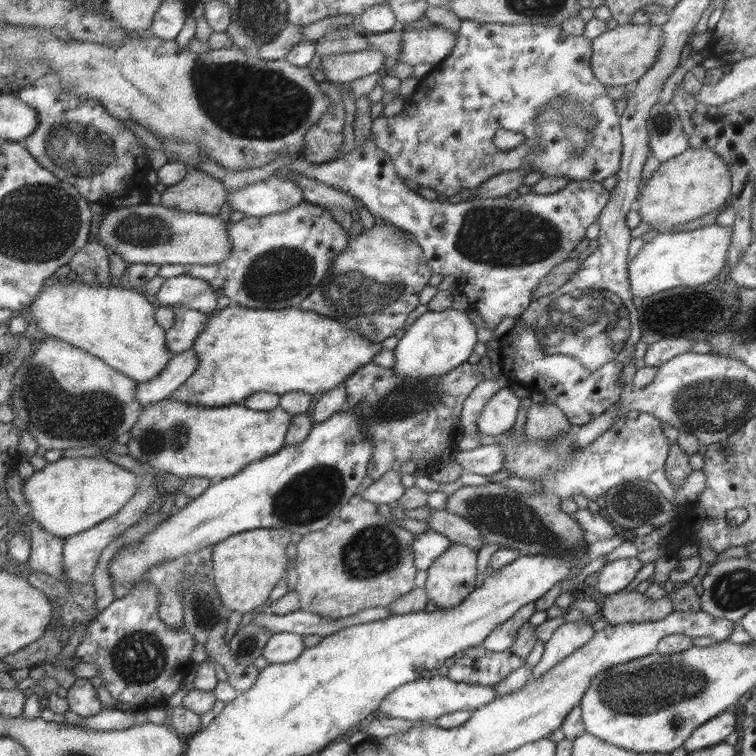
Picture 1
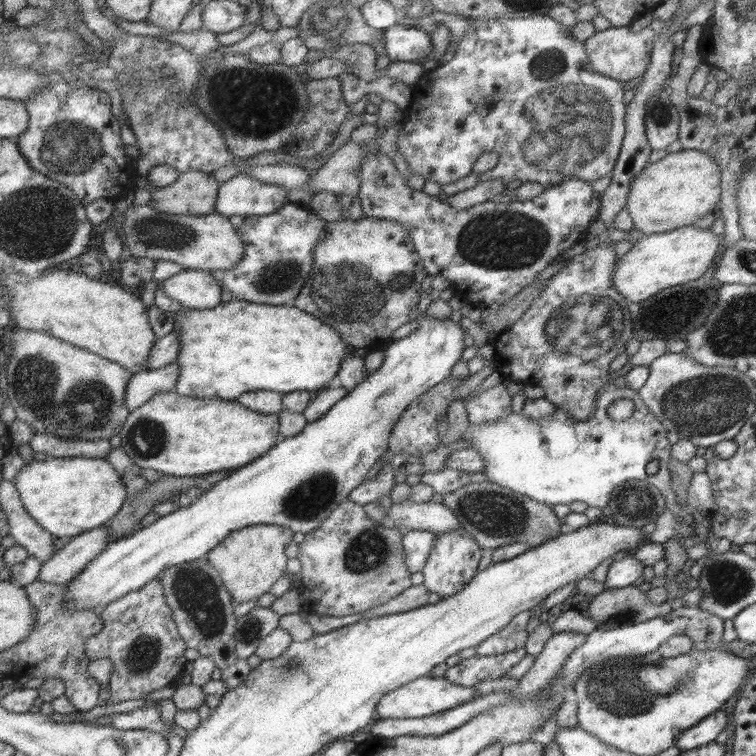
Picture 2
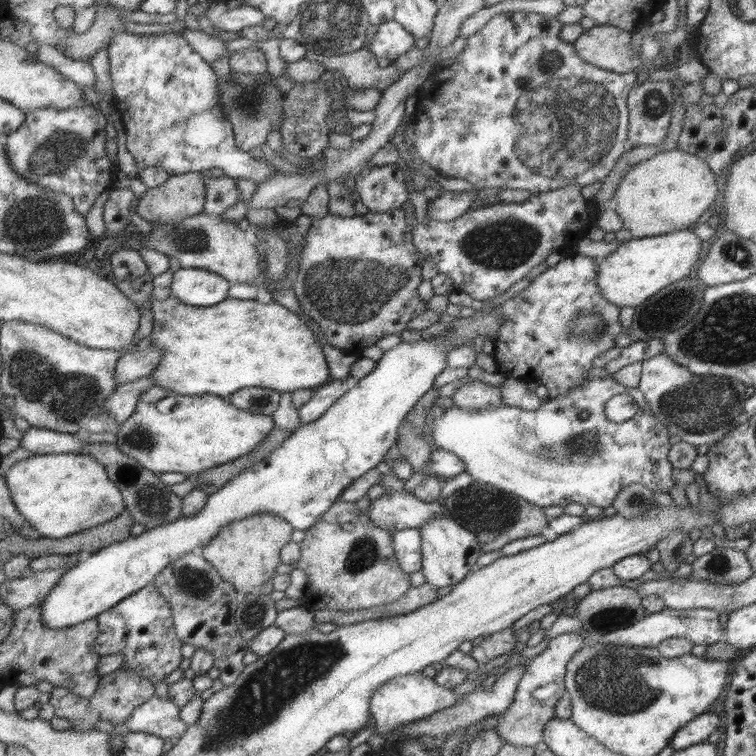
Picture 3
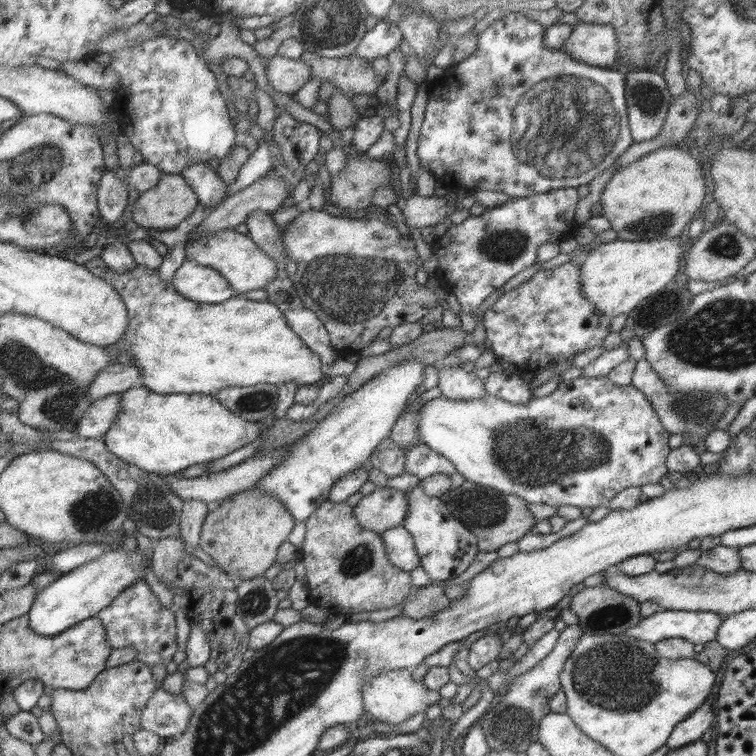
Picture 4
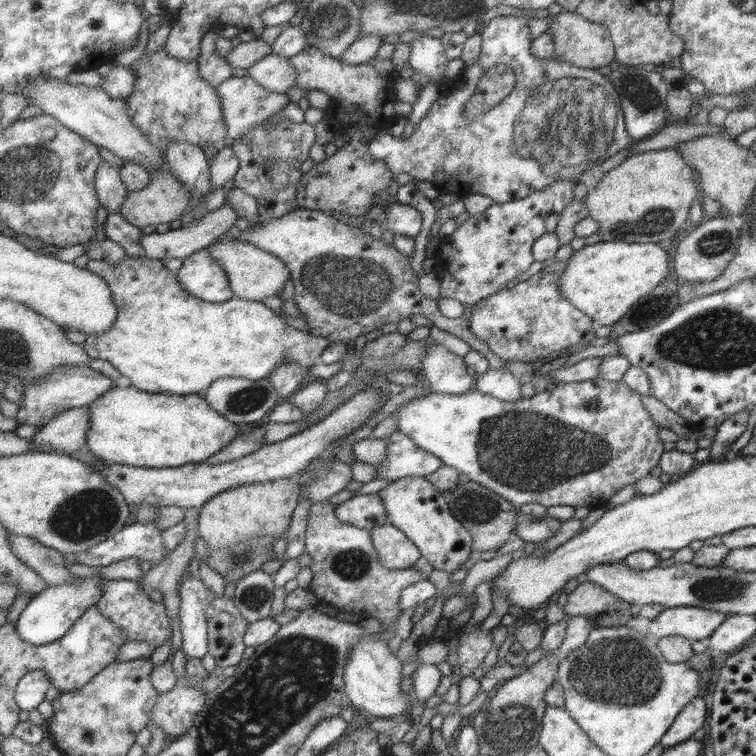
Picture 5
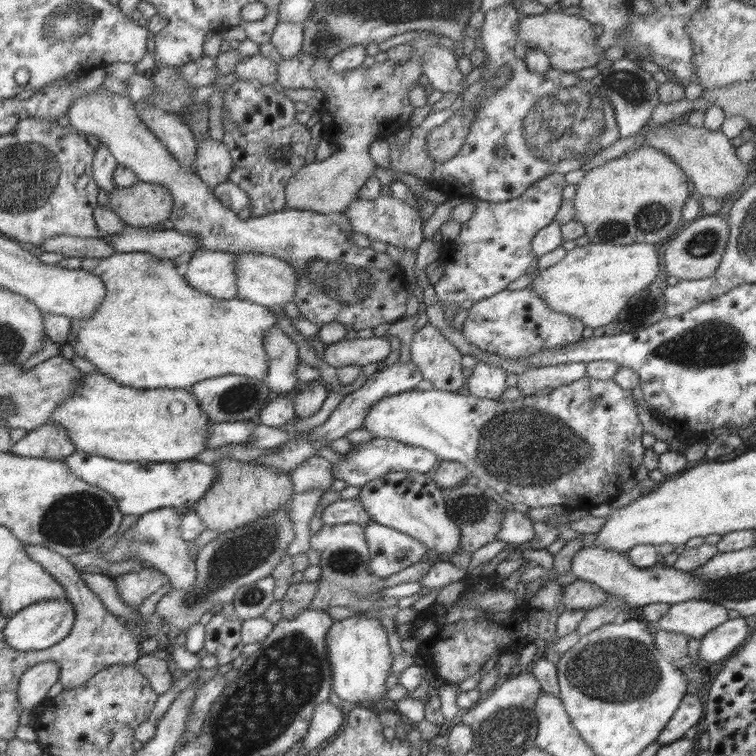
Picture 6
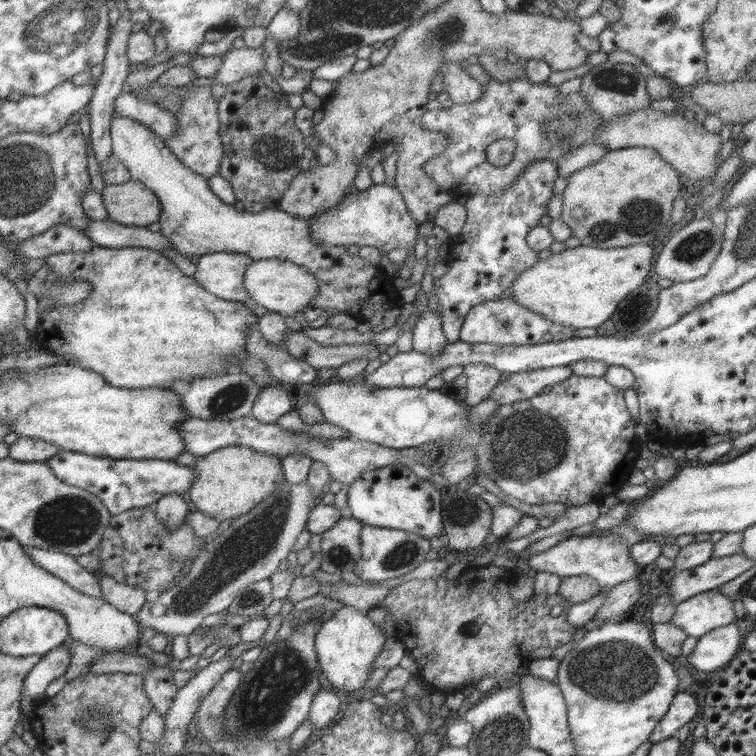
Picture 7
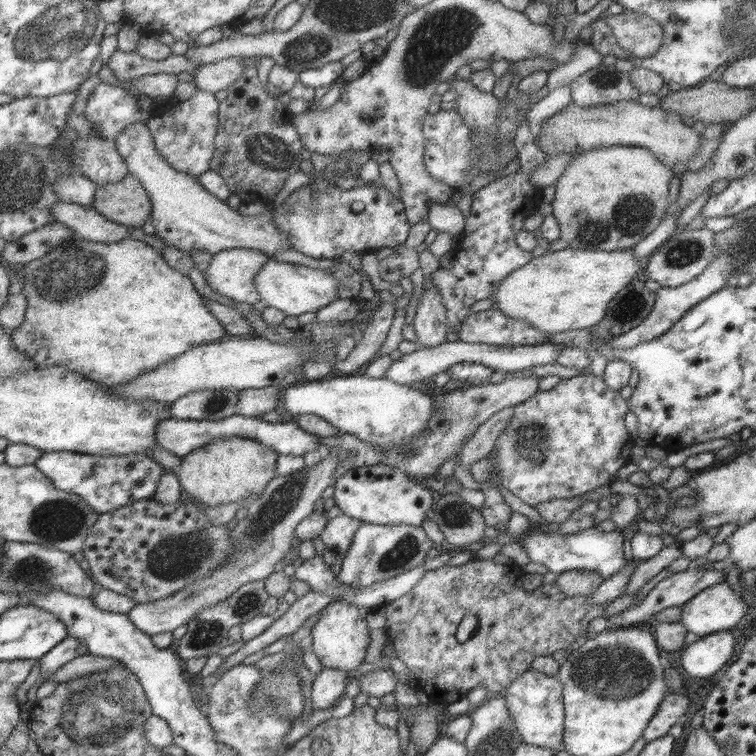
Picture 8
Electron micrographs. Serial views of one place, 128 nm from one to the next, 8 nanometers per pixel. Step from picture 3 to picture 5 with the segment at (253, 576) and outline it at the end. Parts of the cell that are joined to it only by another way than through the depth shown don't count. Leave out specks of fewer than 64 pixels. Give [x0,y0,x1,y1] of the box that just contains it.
[197,478,297,550]

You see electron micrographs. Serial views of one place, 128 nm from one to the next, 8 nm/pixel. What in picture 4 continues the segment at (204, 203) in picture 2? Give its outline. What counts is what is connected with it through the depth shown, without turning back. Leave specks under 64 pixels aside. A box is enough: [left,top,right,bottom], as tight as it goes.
[130,171,199,230]

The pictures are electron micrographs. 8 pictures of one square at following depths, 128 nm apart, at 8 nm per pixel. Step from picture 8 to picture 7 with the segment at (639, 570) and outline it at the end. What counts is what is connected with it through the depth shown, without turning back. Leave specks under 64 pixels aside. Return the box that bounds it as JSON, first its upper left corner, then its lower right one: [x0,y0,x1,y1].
[595,577,640,622]

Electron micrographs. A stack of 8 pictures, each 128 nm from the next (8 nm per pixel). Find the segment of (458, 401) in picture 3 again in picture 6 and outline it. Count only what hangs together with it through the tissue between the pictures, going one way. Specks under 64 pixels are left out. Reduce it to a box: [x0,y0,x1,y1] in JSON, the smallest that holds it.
[410,323,466,393]

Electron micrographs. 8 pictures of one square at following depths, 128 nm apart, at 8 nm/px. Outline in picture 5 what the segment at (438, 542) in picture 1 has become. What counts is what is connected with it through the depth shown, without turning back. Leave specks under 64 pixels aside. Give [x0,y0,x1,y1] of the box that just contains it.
[369,524,420,570]

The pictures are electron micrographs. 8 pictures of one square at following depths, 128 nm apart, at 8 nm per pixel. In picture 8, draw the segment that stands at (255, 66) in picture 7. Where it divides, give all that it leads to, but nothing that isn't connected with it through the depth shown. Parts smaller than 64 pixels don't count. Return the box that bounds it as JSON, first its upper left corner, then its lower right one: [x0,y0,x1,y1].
[192,57,245,93]

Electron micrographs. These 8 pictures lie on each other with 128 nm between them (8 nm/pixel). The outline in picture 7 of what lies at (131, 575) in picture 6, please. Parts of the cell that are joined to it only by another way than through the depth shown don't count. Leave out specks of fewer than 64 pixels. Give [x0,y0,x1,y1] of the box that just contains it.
[99,576,148,615]

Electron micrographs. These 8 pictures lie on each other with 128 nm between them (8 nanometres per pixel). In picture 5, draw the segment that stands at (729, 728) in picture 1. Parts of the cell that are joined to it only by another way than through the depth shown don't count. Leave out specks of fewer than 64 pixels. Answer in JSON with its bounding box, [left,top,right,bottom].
[660,696,707,747]

